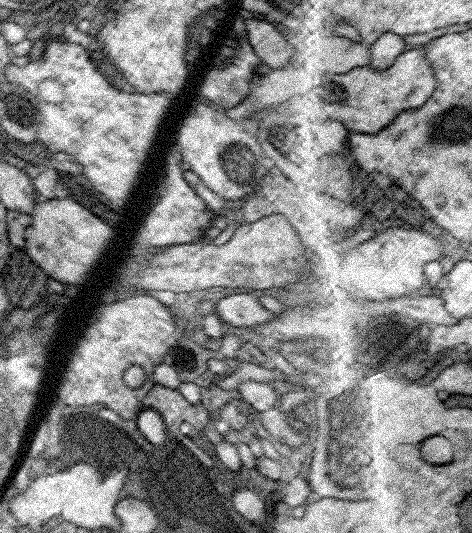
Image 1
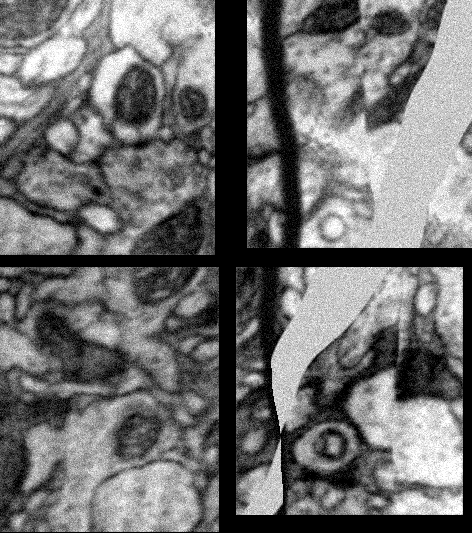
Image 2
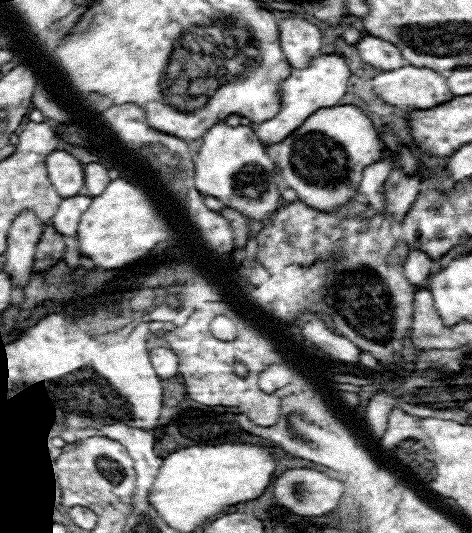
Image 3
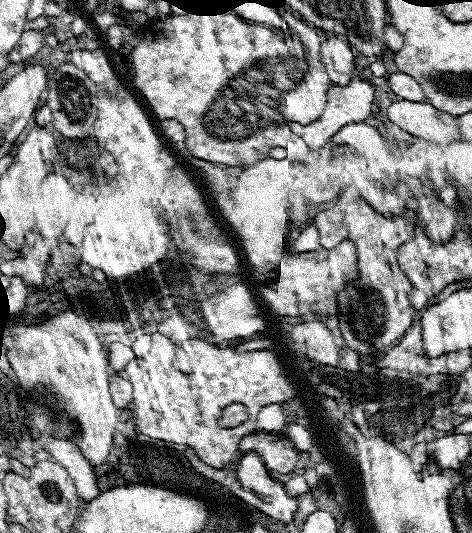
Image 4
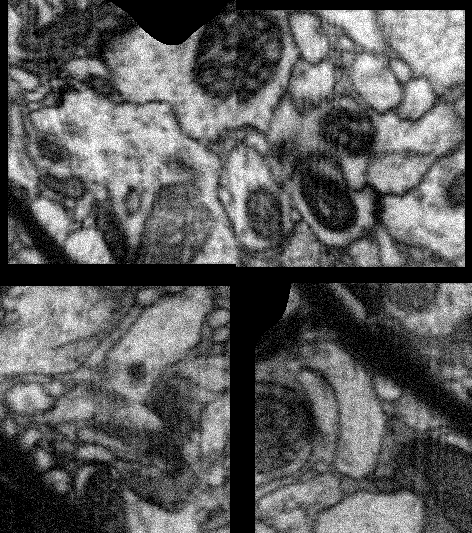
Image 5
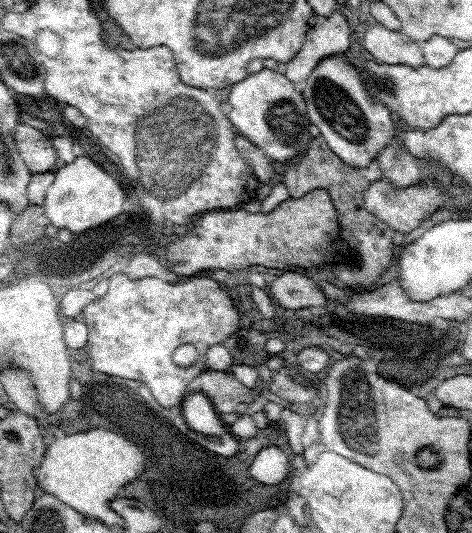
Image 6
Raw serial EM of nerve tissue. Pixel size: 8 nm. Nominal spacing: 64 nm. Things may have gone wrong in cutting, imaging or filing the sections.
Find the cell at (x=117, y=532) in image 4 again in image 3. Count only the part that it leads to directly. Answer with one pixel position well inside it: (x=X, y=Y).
(x=196, y=482)

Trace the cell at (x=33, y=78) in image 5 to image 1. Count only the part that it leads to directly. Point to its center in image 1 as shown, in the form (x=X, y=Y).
(x=13, y=32)

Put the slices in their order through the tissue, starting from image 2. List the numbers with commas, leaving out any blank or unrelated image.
2, 3, 4, 6, 1, 5

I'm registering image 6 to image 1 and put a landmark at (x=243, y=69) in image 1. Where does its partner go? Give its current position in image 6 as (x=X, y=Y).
(x=300, y=25)

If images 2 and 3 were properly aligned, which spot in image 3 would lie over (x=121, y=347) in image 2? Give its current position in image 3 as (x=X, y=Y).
(x=413, y=380)

